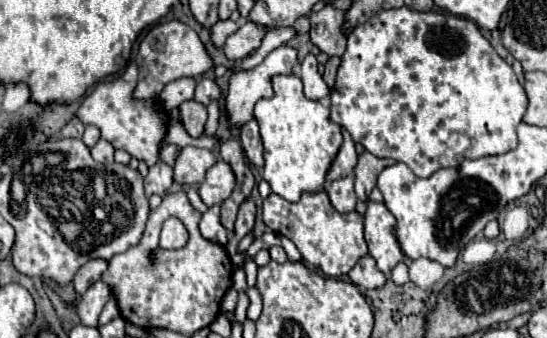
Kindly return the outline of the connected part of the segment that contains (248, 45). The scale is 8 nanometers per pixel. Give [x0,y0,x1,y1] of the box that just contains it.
[224,21,268,61]

